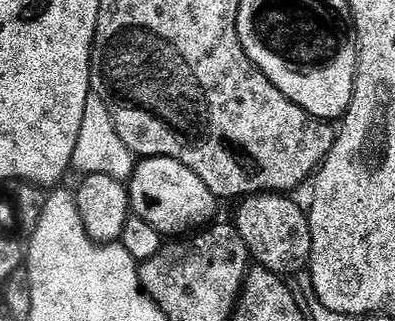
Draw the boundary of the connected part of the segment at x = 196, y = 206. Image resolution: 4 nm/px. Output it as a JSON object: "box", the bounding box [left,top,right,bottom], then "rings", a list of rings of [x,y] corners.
{"box":[127,157,217,237],"rings":[[[171,157],[140,159],[127,187],[132,213],[147,224],[153,224],[166,237],[188,235],[216,219],[217,200],[214,189],[191,169],[187,169],[185,164]]]}

